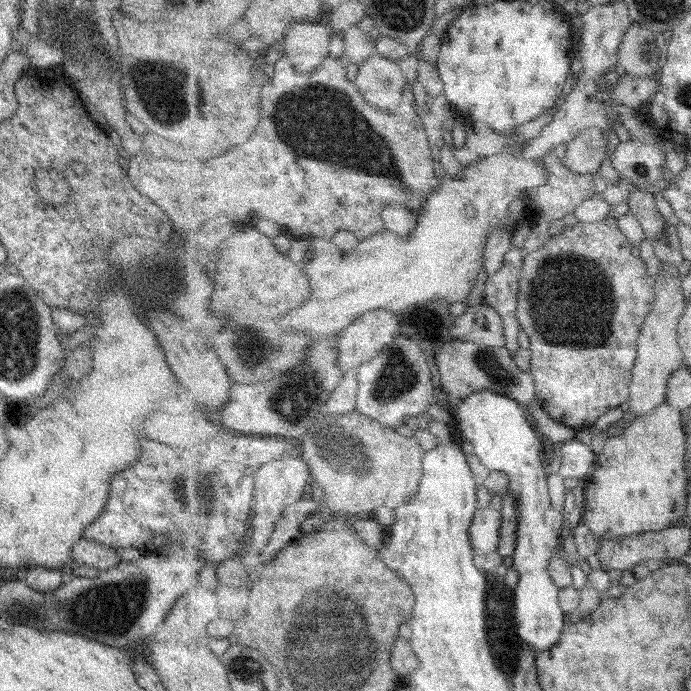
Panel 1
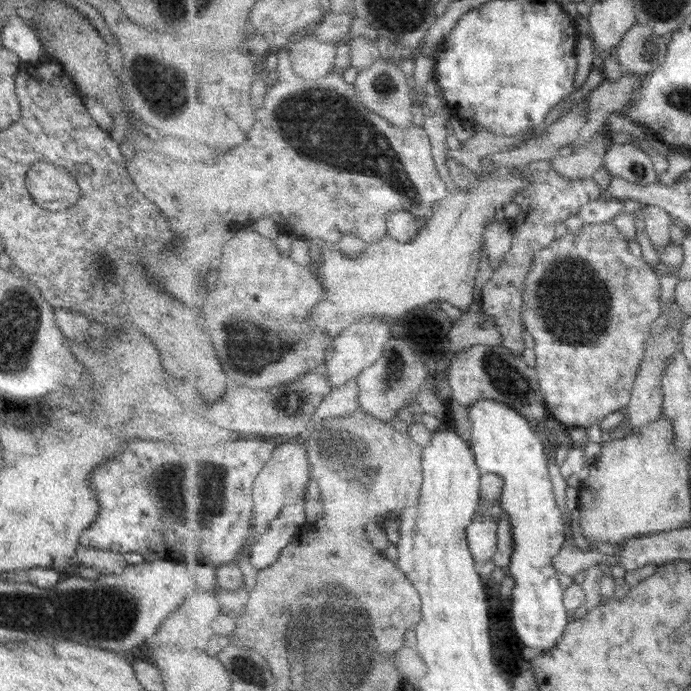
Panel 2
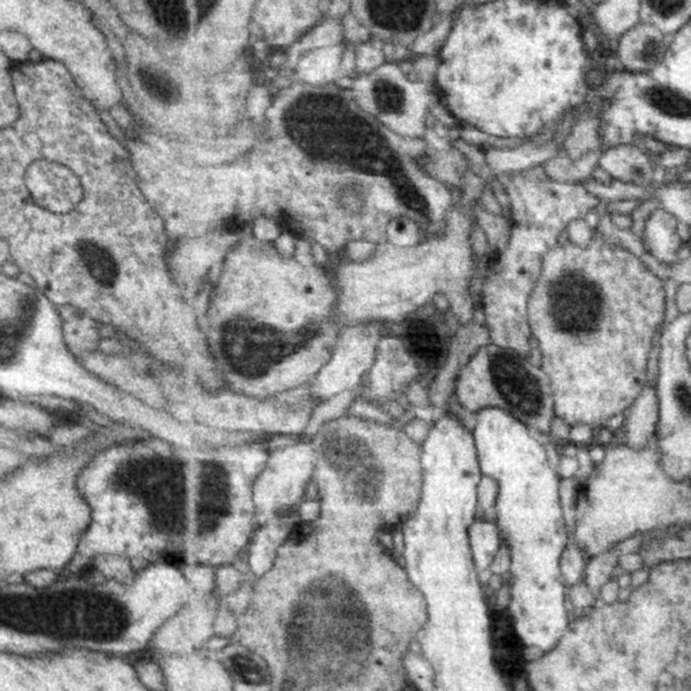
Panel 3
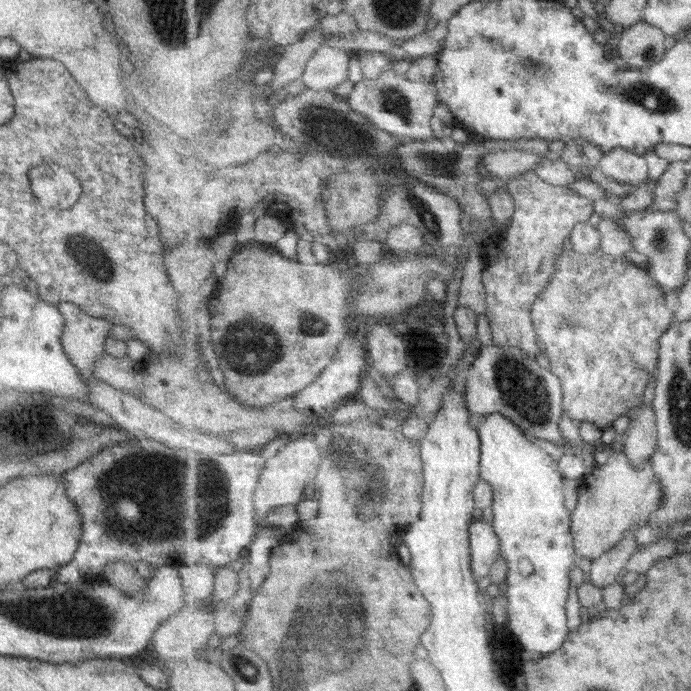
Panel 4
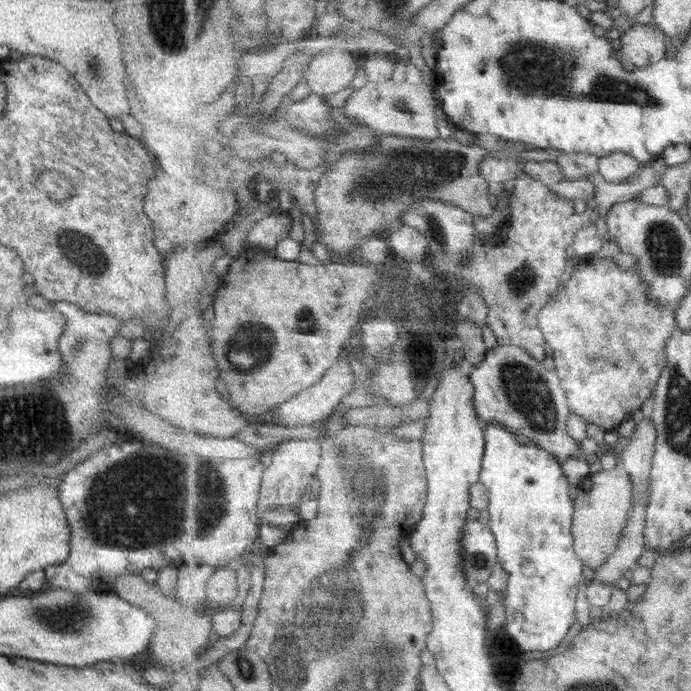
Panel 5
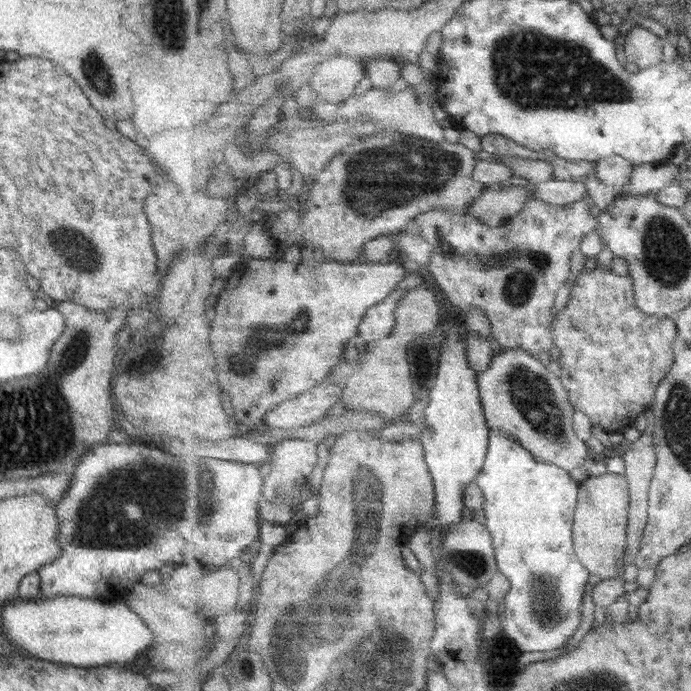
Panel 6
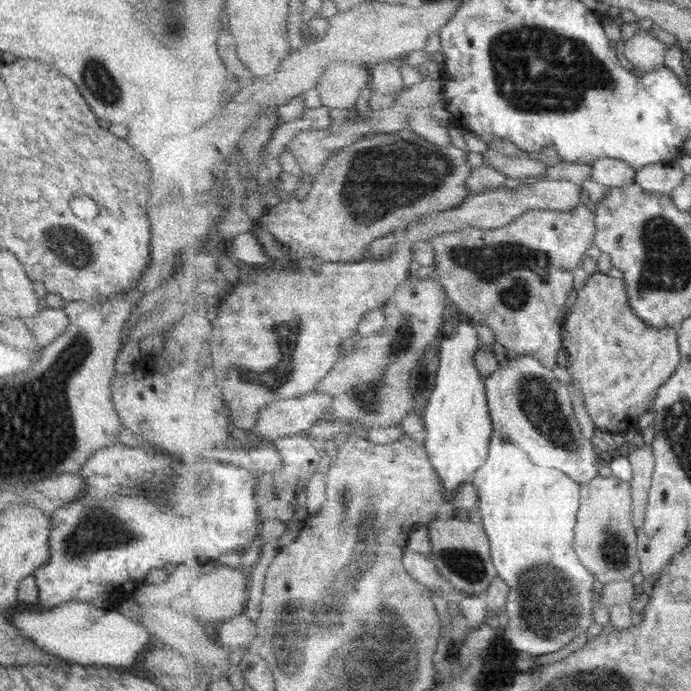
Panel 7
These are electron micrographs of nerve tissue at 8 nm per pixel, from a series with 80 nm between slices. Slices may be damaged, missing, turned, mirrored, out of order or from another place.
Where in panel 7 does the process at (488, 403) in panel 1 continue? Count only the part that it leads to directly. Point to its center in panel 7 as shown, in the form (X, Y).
(531, 512)

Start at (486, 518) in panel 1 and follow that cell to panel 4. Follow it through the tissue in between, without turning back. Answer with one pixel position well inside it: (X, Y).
(486, 549)

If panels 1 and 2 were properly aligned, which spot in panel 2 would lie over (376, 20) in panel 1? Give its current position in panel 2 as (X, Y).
(376, 20)

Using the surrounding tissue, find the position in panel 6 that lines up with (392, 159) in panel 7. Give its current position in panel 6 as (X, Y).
(392, 159)

